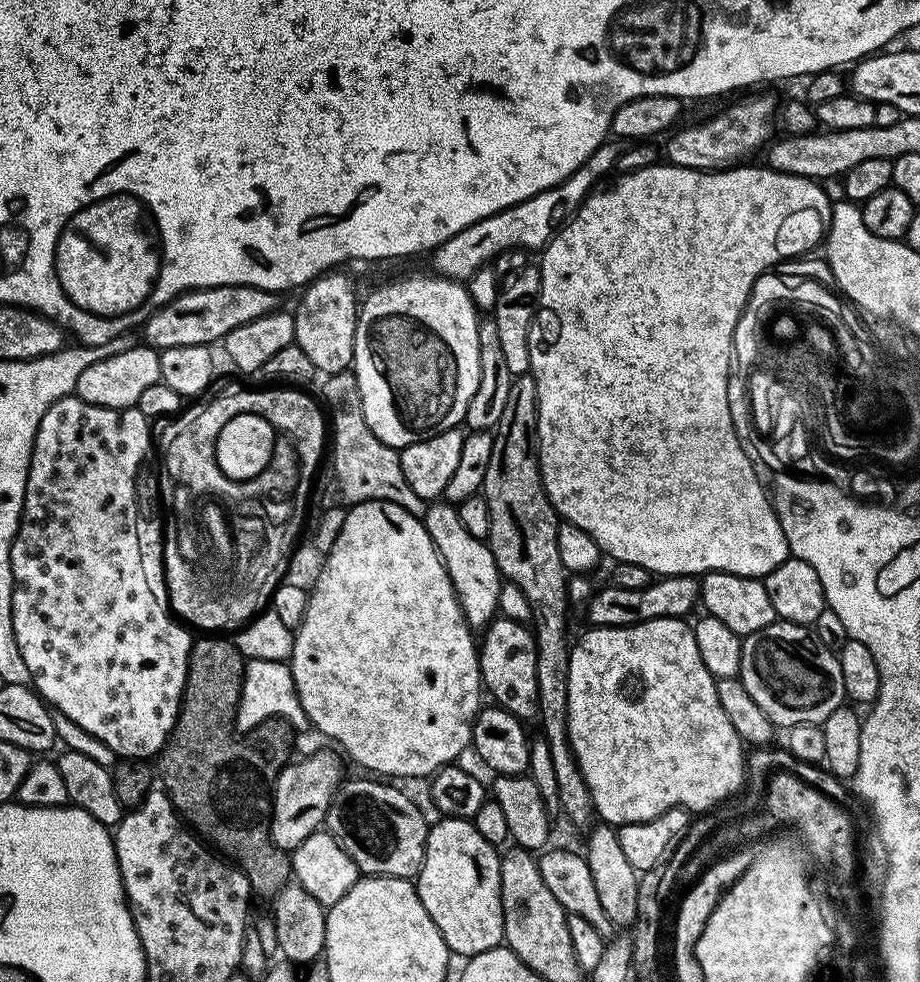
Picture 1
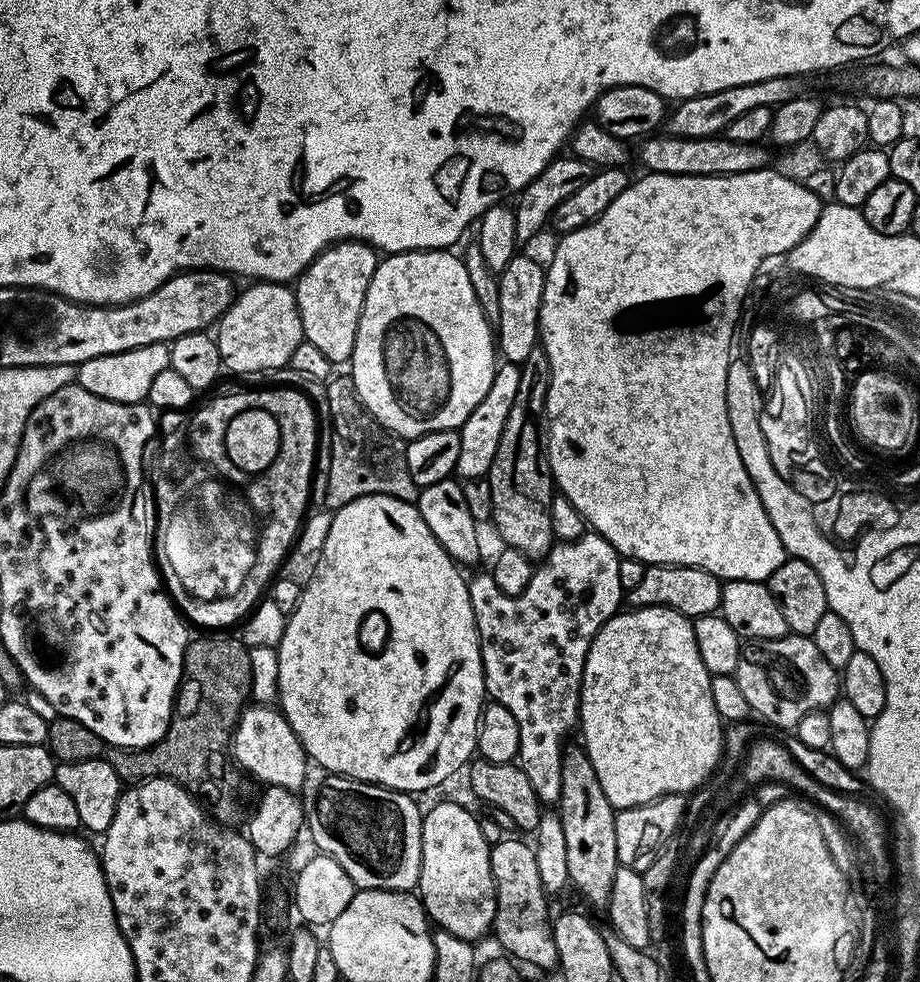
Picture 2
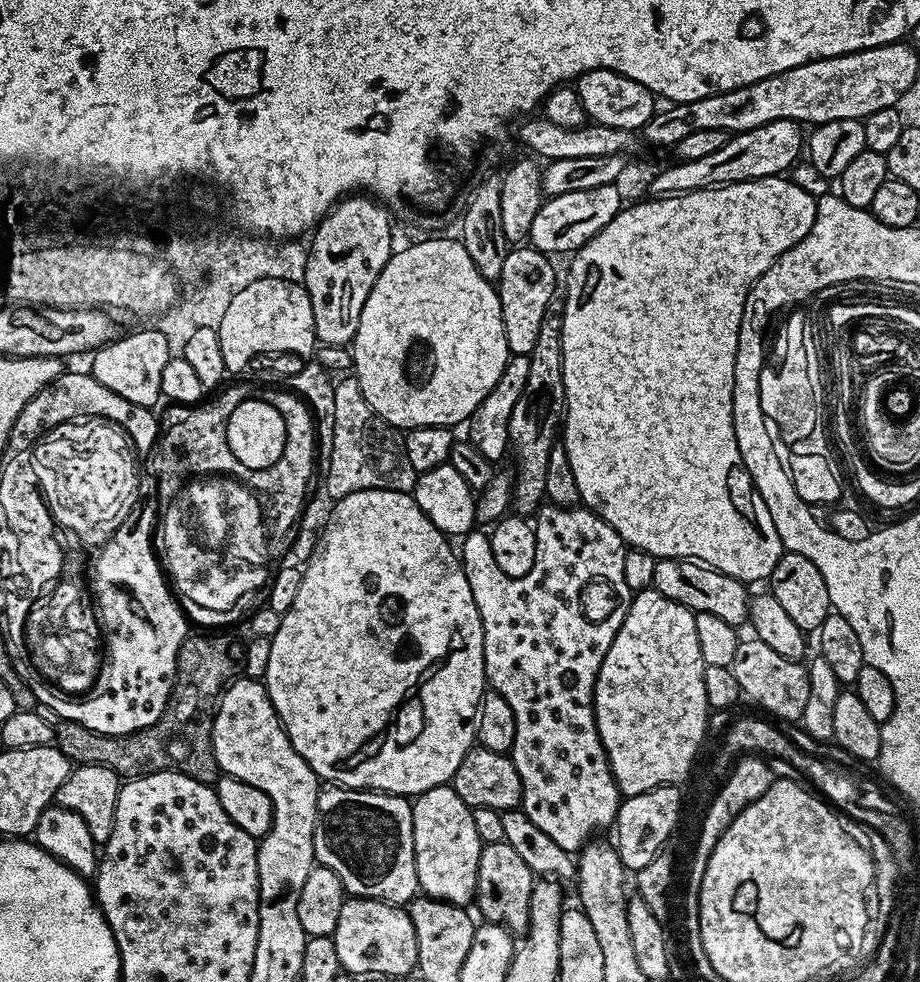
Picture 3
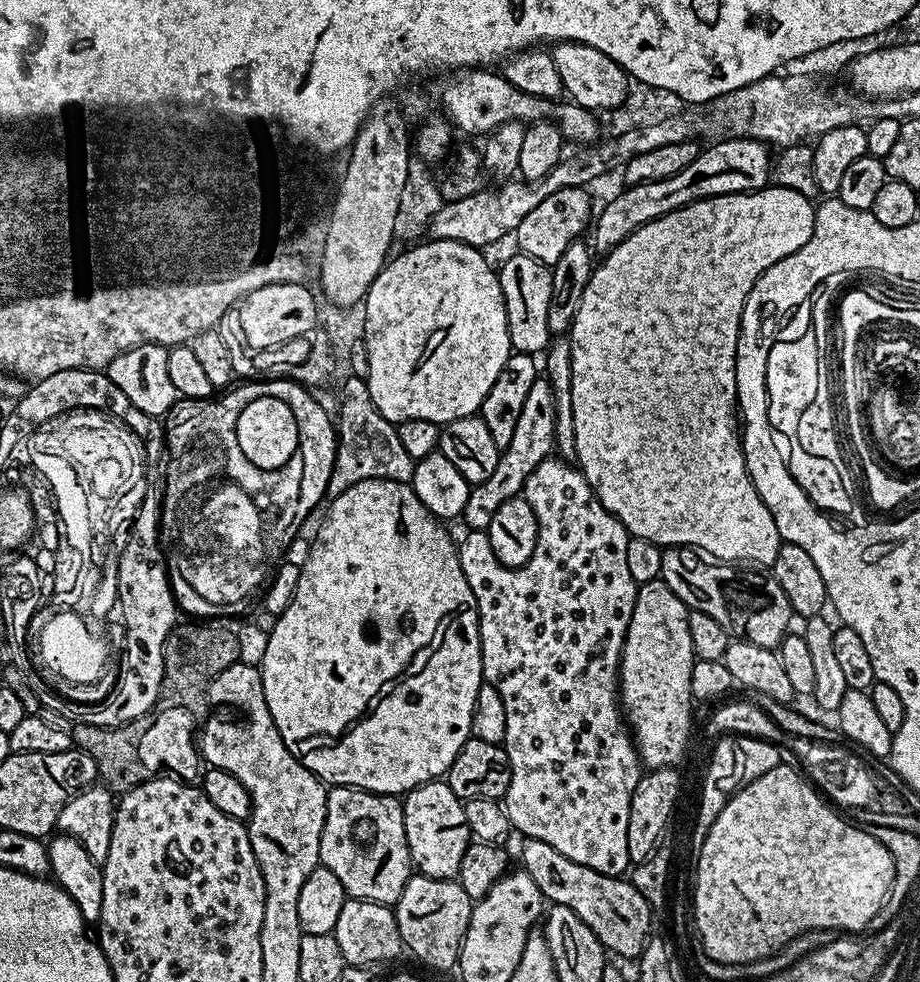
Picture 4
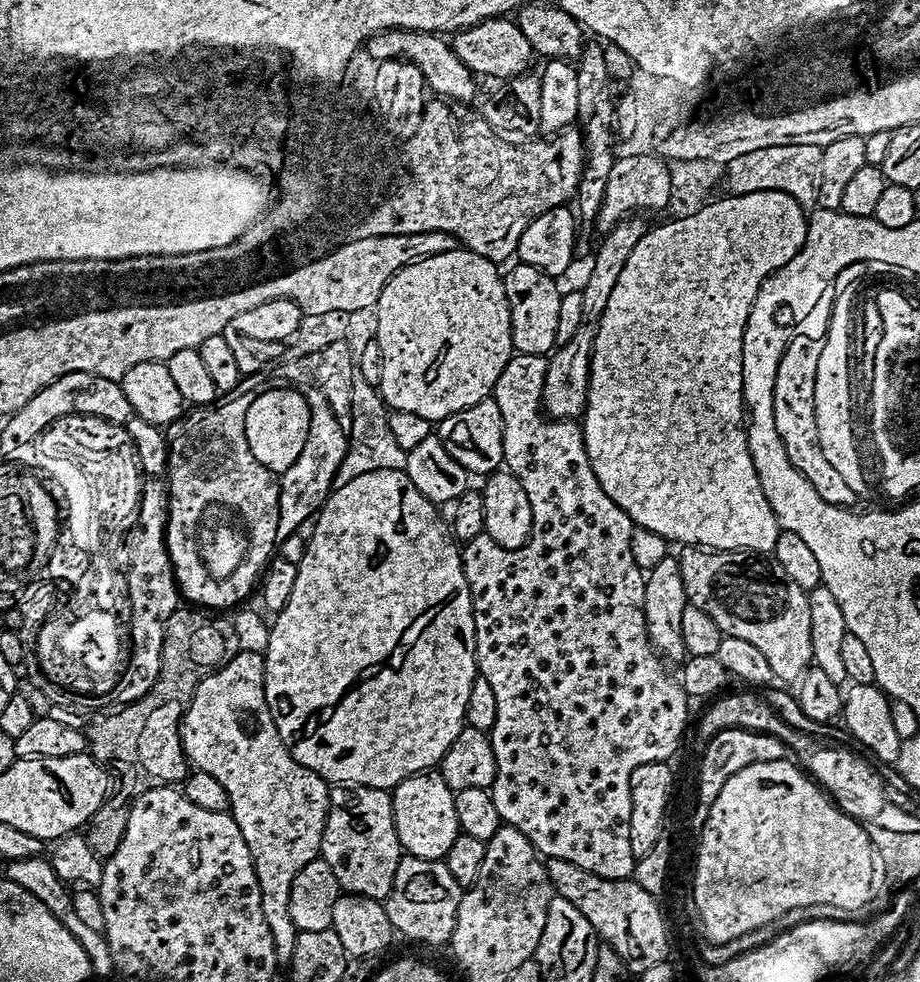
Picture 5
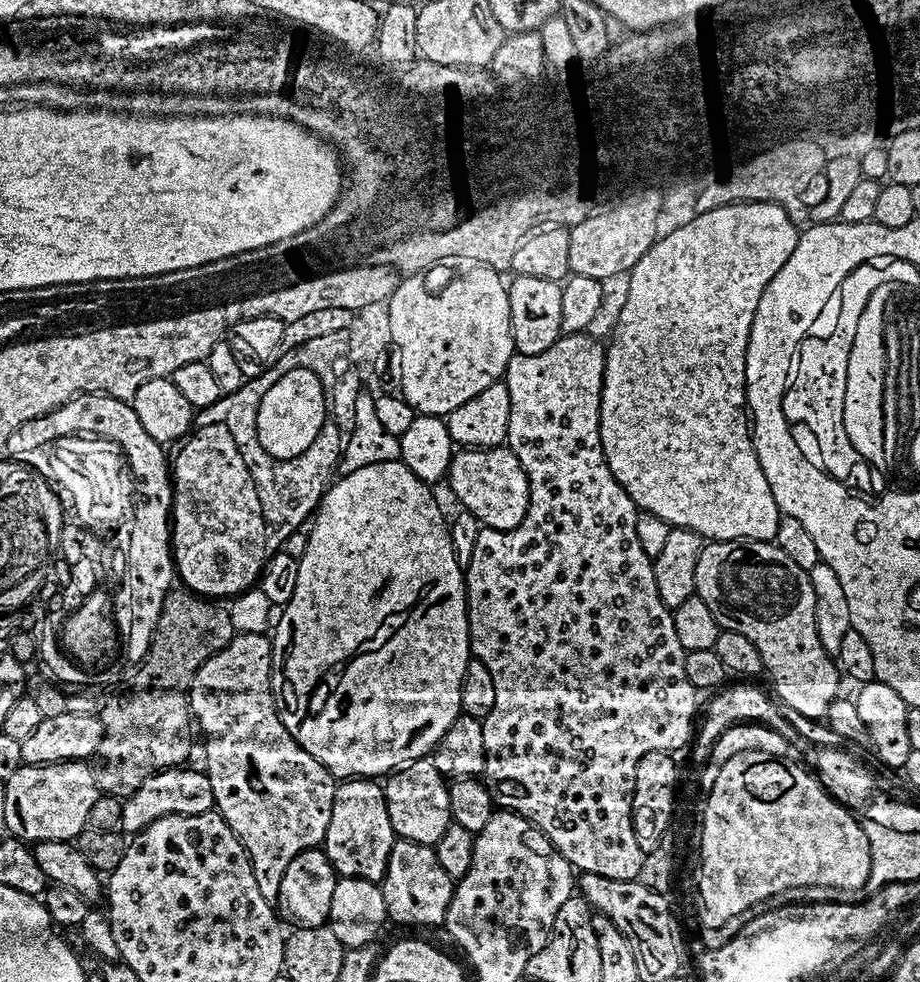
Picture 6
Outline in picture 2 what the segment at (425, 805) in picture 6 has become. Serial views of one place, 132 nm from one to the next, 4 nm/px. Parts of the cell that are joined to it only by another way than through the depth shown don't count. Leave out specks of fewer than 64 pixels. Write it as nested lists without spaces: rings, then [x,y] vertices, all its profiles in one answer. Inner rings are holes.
[[[444,800],[423,813],[418,895],[437,929],[473,942],[493,931],[496,883],[490,870],[490,845],[482,838],[478,816],[452,800]]]

